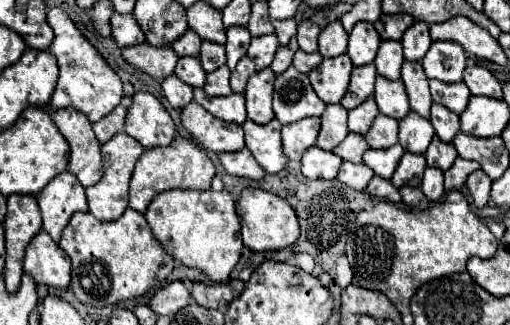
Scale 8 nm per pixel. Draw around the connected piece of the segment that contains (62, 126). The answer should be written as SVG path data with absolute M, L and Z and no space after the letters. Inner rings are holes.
M63 108L53 112L53 120L71 146L67 170L75 174L85 188L97 184L103 174L101 152L99 152L101 144L95 138L87 116L83 116L83 112L75 108Z

